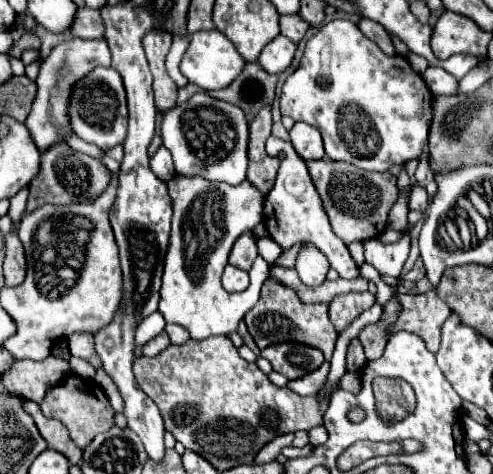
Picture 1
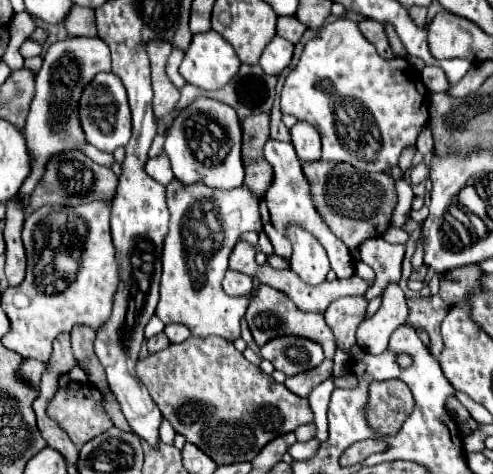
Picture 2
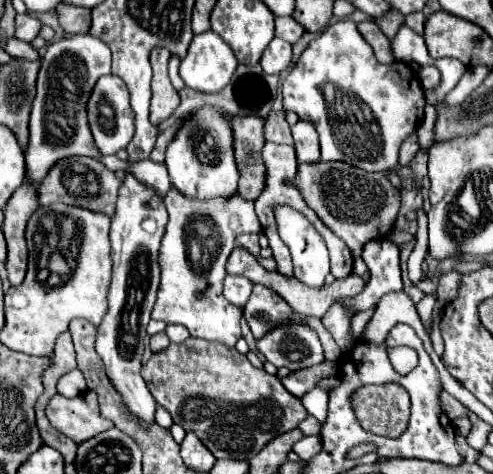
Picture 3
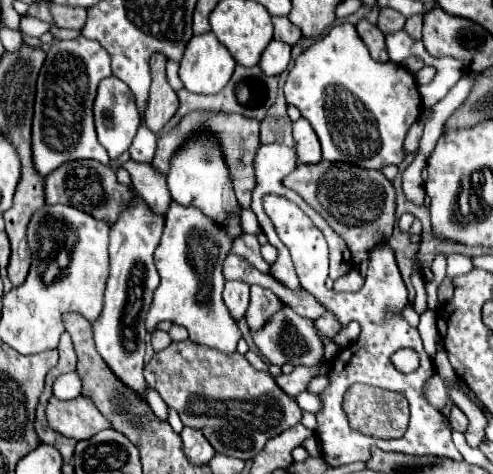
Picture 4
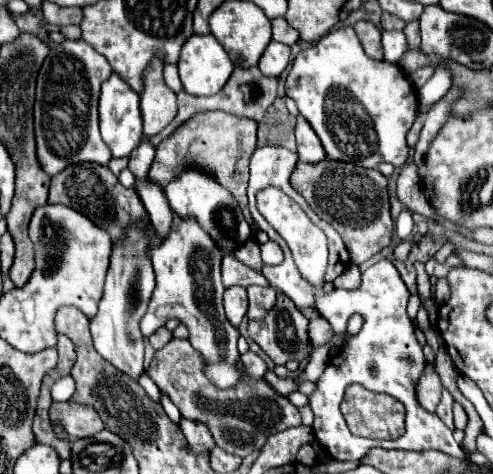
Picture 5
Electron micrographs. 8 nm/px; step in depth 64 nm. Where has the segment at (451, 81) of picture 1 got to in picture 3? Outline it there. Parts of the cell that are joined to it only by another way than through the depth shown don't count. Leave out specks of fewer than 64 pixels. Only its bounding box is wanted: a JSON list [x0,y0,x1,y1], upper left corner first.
[420,66,440,90]

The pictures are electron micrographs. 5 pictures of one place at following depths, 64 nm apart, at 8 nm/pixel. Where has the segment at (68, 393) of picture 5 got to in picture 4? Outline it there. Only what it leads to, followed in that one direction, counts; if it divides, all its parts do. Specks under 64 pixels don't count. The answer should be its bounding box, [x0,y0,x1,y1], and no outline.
[54,371,82,400]

